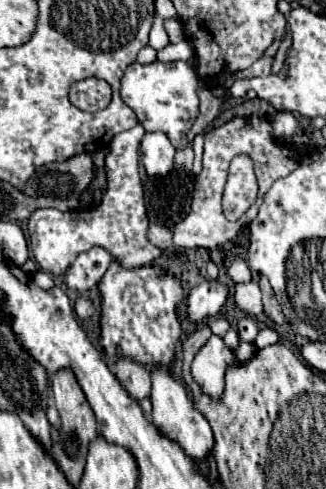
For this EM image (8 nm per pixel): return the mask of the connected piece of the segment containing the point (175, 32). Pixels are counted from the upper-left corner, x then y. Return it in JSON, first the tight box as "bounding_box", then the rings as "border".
{"bounding_box":[165,19,185,45],"border":[[[165,19],[165,31],[169,35],[169,43],[175,45],[175,43],[181,43],[185,39],[185,33],[183,33],[183,25],[179,21],[173,21],[173,19]]]}

